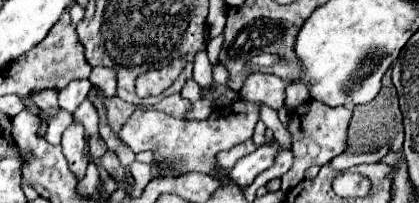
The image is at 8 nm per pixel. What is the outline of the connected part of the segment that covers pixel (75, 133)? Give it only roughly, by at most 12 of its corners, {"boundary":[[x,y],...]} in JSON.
{"boundary":[[72,120],[64,130],[62,148],[72,172],[82,180],[84,126]]}

